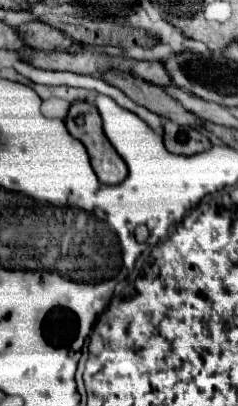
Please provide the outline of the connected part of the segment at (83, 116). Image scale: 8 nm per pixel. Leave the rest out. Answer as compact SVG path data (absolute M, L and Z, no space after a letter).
M75 102L69 108L65 126L69 134L81 140L87 148L91 166L103 184L119 184L127 178L127 164L103 134L101 116L93 104Z

